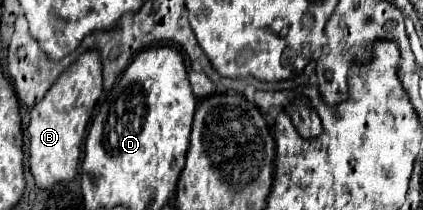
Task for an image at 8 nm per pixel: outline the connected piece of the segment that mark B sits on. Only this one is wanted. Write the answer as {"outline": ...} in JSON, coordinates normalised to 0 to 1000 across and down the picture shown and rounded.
{"outline":[[[229,243],[196,252],[73,519],[69,595],[69,805],[92,900],[121,900],[130,871],[173,862],[191,757],[191,681],[206,586],[243,433],[239,281]]]}

